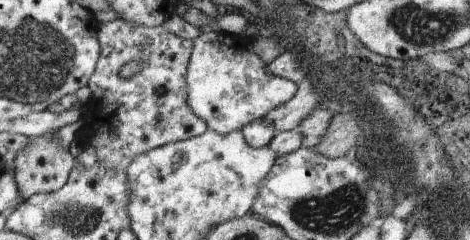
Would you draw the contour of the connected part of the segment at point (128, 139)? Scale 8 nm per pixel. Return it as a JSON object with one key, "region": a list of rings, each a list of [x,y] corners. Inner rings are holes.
{"region":[[[115,19],[106,23],[99,24],[99,40],[101,42],[101,56],[98,64],[96,65],[96,72],[91,76],[89,83],[87,84],[93,90],[93,99],[89,101],[85,107],[83,107],[83,113],[87,117],[85,122],[85,128],[83,132],[89,134],[89,143],[96,151],[96,159],[101,165],[104,165],[105,169],[116,169],[117,171],[127,171],[129,166],[133,163],[133,160],[141,154],[150,152],[151,150],[163,147],[167,143],[186,141],[196,136],[205,134],[209,130],[209,125],[205,120],[201,120],[195,110],[191,108],[189,104],[189,88],[187,88],[187,72],[189,72],[189,64],[191,64],[191,56],[193,56],[193,48],[195,48],[195,40],[188,38],[181,38],[175,36],[175,34],[168,32],[162,25],[158,27],[145,26],[143,24],[133,24],[133,22],[127,22],[125,19]],[[139,60],[142,65],[142,70],[136,76],[125,79],[122,76],[124,67],[131,62]]]}

